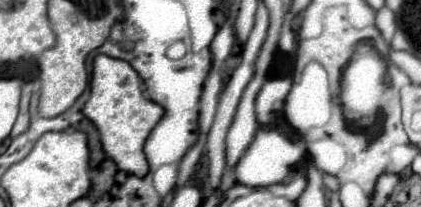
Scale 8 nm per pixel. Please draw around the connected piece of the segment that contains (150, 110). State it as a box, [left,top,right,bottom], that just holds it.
[83,54,165,178]

